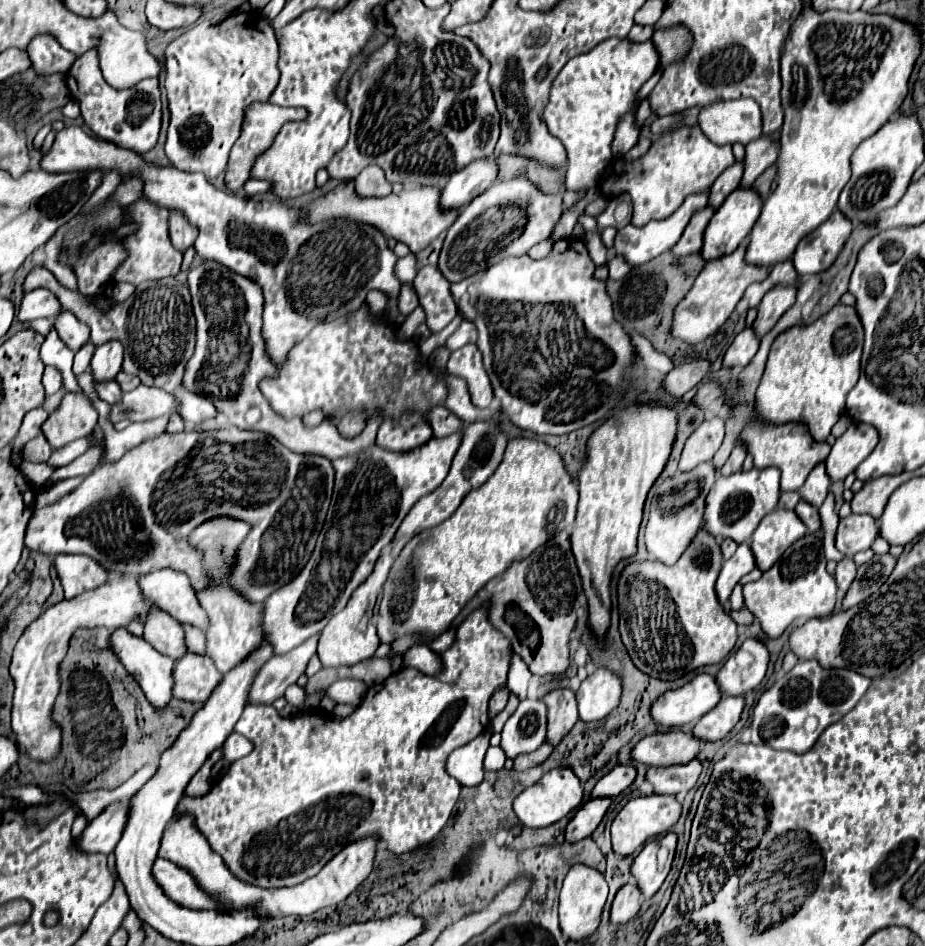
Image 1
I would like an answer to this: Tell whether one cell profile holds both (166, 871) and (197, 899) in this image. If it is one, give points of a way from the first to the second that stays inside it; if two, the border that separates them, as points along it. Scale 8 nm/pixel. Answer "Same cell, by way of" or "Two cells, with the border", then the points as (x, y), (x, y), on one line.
Same cell, by way of (188, 882)

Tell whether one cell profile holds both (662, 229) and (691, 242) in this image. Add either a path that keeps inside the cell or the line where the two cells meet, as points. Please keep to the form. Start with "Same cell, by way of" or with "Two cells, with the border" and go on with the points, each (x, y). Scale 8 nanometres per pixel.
Two cells, with the border (671, 251), (671, 248), (679, 241), (681, 234), (685, 231), (691, 216), (708, 205)

